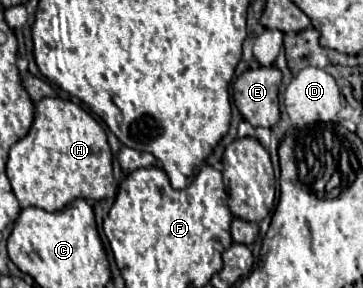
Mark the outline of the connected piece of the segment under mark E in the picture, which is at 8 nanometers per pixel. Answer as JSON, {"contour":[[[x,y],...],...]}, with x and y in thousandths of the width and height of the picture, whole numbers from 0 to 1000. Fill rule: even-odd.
{"contour":[[[755,226],[672,247],[639,295],[645,358],[700,441],[755,441],[771,413],[766,302],[777,247]]]}

